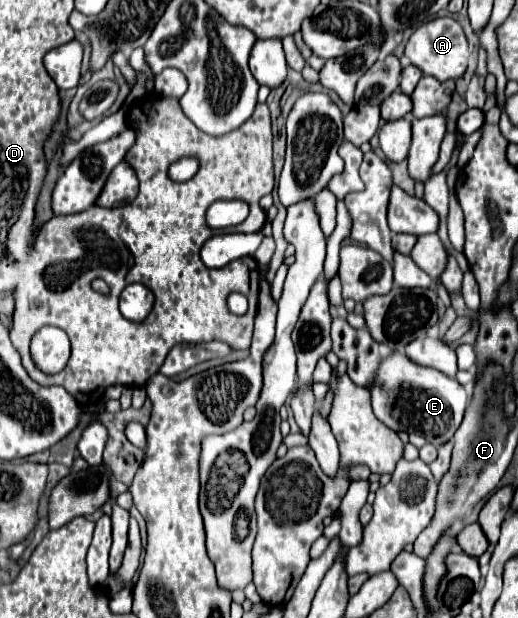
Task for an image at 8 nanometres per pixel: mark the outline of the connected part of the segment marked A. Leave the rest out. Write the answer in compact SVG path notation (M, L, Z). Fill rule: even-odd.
M441 17L429 23L423 23L407 41L405 57L411 61L411 65L421 69L423 75L431 75L441 81L449 81L449 79L457 81L465 75L467 63L469 63L469 49L467 49L465 33L461 25L451 17Z

